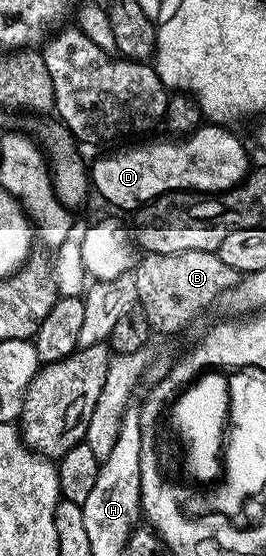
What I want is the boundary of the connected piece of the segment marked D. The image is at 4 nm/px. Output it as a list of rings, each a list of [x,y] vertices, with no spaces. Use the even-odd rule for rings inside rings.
[[[208,123],[185,139],[169,139],[140,145],[90,165],[88,174],[94,191],[118,209],[136,211],[149,201],[170,192],[218,193],[245,180],[250,171],[248,155],[241,141],[225,126]]]

